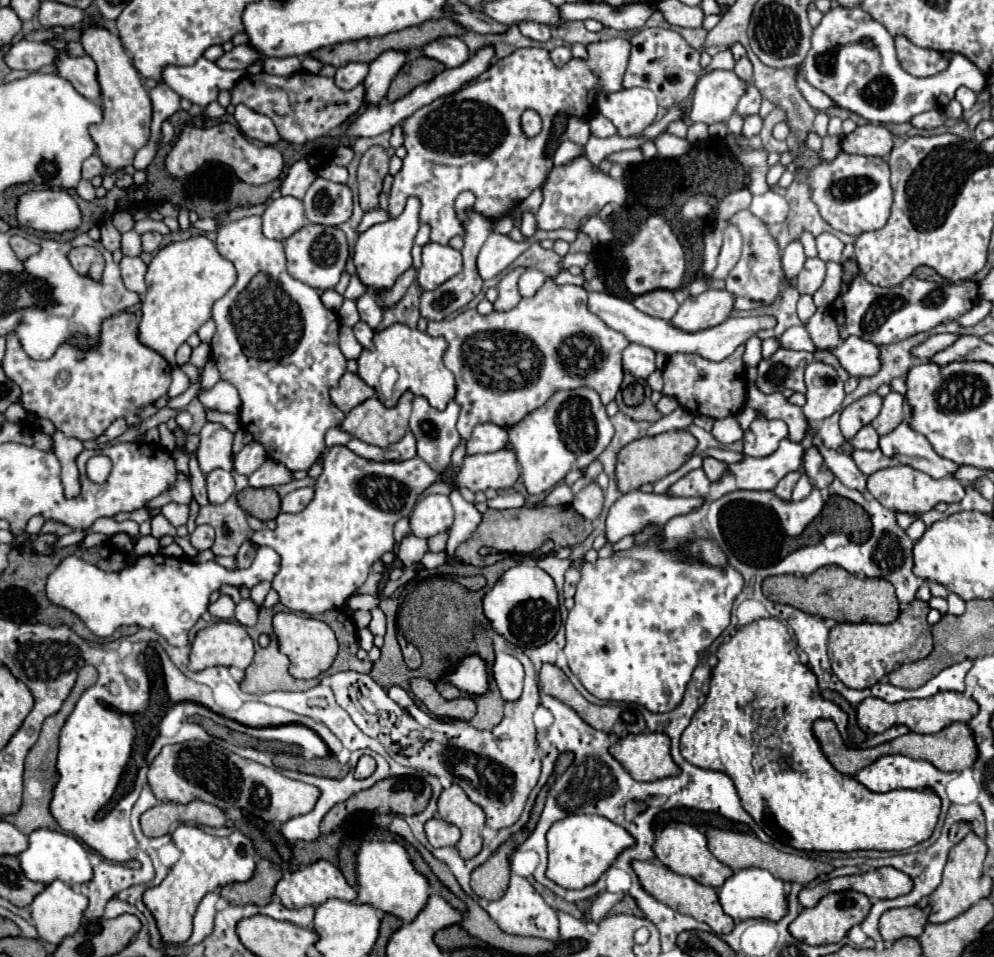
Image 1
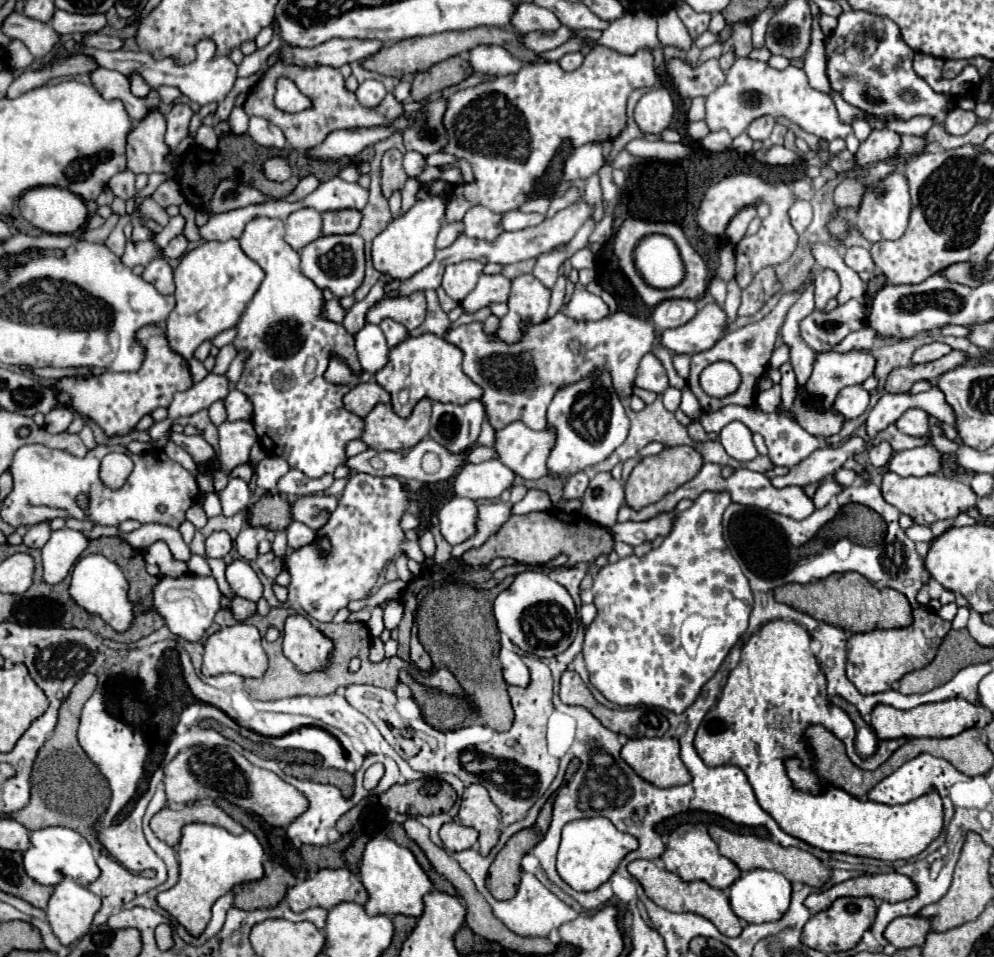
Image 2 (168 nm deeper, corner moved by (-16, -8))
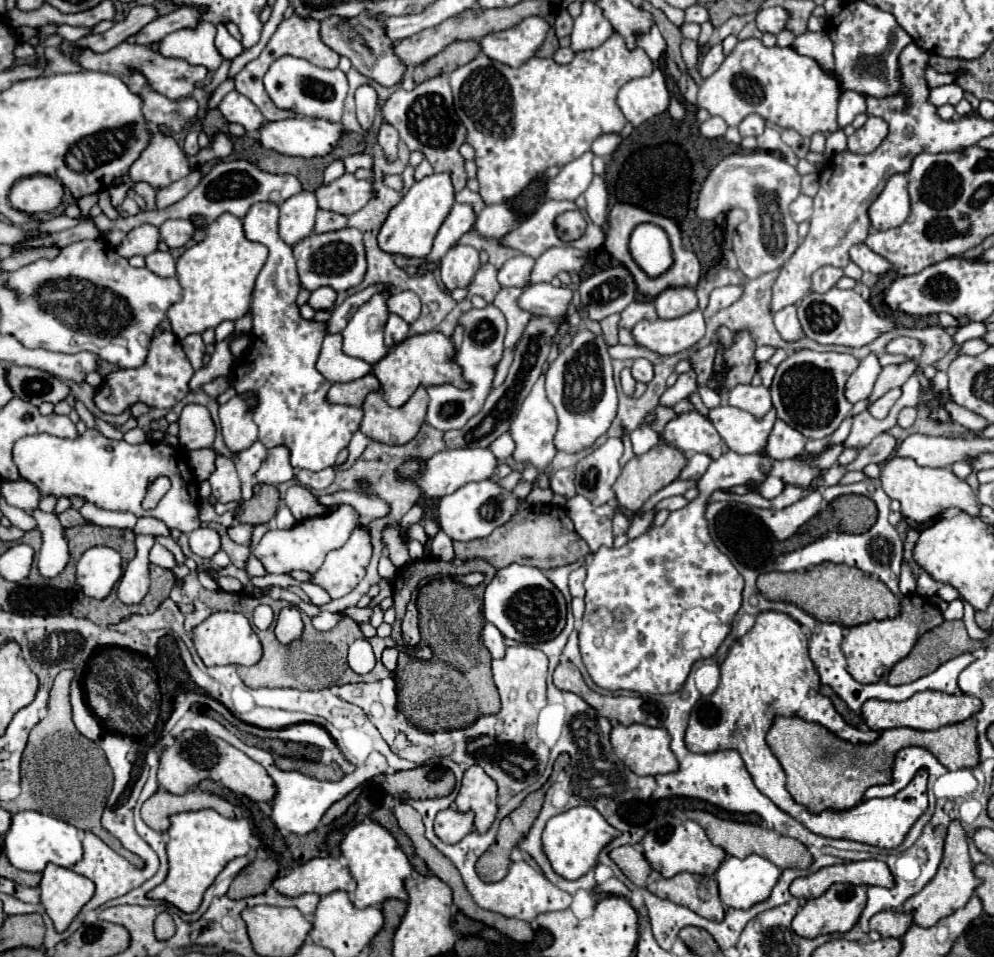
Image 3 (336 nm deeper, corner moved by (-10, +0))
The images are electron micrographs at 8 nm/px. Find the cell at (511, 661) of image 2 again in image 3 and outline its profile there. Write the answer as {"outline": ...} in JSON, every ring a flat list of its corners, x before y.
{"outline":[[484,624,484,630,482,630,482,640,486,644,486,648,490,650,492,658,504,658,506,654,506,644,504,644,504,636,500,634,500,630,494,626,494,624]]}

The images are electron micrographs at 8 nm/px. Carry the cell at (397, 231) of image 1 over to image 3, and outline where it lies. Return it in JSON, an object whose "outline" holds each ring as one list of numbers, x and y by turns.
{"outline":[[432,174,416,182,406,196,390,210,386,222,378,232,378,246,388,254,400,254,406,258,424,258,432,250,432,240,448,216,454,204,454,190,450,184,450,174]]}

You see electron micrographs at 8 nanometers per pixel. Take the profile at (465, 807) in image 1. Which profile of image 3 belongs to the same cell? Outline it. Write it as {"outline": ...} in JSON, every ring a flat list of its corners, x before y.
{"outline":[[470,766,464,772,462,788,456,796,456,806,460,812,476,814,474,828,480,834,484,834,496,818,497,798,497,785,494,784,494,780,490,776,486,776,486,772,482,772,482,768]]}

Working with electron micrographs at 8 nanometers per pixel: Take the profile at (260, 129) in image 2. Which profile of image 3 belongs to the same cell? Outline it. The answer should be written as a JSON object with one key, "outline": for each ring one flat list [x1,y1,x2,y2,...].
{"outline":[[236,90,230,92,230,94,220,102,218,110,224,114,224,118,226,118,228,122,238,122,238,124,242,124,242,126,246,128,246,132,250,132,250,134,260,132,262,124,266,124,262,112,260,112,250,100,246,100,246,96,238,94]]}

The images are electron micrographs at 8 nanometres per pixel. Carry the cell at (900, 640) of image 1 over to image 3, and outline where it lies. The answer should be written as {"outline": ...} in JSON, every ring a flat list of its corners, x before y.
{"outline":[[912,594,910,596,904,596,902,598,902,610,896,618,890,618,890,620,870,620,866,624,858,624,858,626,852,626,848,628,844,640,842,640,842,652,846,656,846,662,848,662,848,672,854,680,858,680,860,684,872,684,872,682,878,682,882,678,882,672,880,668,892,668,896,662,900,662,902,658,906,658,912,648,916,646,918,638,940,626,944,622,942,618,942,612,926,598,918,596,918,594]]}

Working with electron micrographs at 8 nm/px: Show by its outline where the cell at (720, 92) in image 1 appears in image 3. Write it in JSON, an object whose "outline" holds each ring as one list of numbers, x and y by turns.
{"outline":[[750,38,736,44,714,76,706,78,698,90,698,108,720,116,728,126,738,126,748,114,760,114,766,122,792,128,800,136,810,138,814,132,836,132,840,84,824,72,812,58,800,56,794,48,766,48,760,40]]}

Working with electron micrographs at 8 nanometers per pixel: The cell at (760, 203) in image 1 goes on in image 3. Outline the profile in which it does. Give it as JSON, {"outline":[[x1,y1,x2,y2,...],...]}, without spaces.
{"outline":[[800,194,792,204,790,204,790,212,792,212,792,218,794,222,804,222,804,220,810,220,812,216,812,198]]}

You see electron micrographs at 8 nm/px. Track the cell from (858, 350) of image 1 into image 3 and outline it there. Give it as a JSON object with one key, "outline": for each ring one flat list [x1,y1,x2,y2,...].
{"outline":[[814,350,792,352,778,366,774,382,770,386,772,404,778,412,778,418,786,420,806,438,830,436,852,410,852,404,844,398,844,384,856,368,858,358,852,354,814,352]]}

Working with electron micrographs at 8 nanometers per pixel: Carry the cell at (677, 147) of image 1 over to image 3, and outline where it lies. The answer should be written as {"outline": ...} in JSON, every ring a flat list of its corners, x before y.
{"outline":[[602,134,592,142,592,152,596,156,604,156,604,158,612,156,614,150,620,146,620,142,622,142,620,134]]}

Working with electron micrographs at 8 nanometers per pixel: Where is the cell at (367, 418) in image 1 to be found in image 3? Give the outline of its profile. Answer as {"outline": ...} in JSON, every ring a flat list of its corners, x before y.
{"outline":[[420,386,402,408,388,406,386,400,382,398,382,392,370,392,364,400,364,406,362,406,364,418,360,424,360,432,376,442,382,442,382,444,406,444,418,434,420,426,424,424,426,406,428,406,428,394,426,394,424,386]]}

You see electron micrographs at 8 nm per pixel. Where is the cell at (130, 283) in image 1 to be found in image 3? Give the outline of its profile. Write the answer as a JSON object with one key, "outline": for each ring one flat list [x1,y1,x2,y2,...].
{"outline":[[160,250,146,256,146,268,162,278,170,278,176,274,174,258,168,252,160,252]]}

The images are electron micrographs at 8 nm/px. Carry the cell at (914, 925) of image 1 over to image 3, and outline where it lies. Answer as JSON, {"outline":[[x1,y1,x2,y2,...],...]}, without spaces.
{"outline":[[886,910,870,918,870,930,878,930,882,938,902,938,912,924,912,916,904,910]]}

